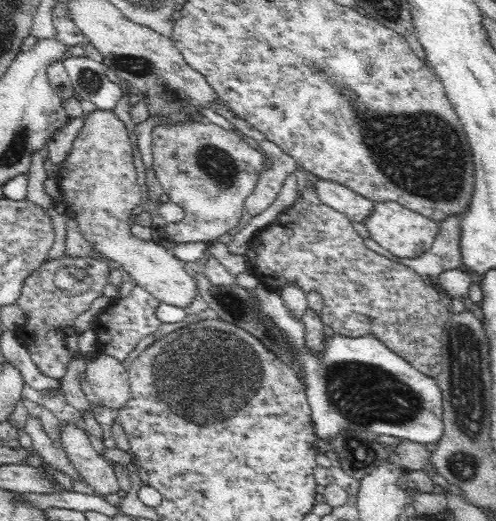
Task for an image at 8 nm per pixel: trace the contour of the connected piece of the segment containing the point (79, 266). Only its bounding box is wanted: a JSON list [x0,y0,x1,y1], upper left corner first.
[17,256,108,381]

